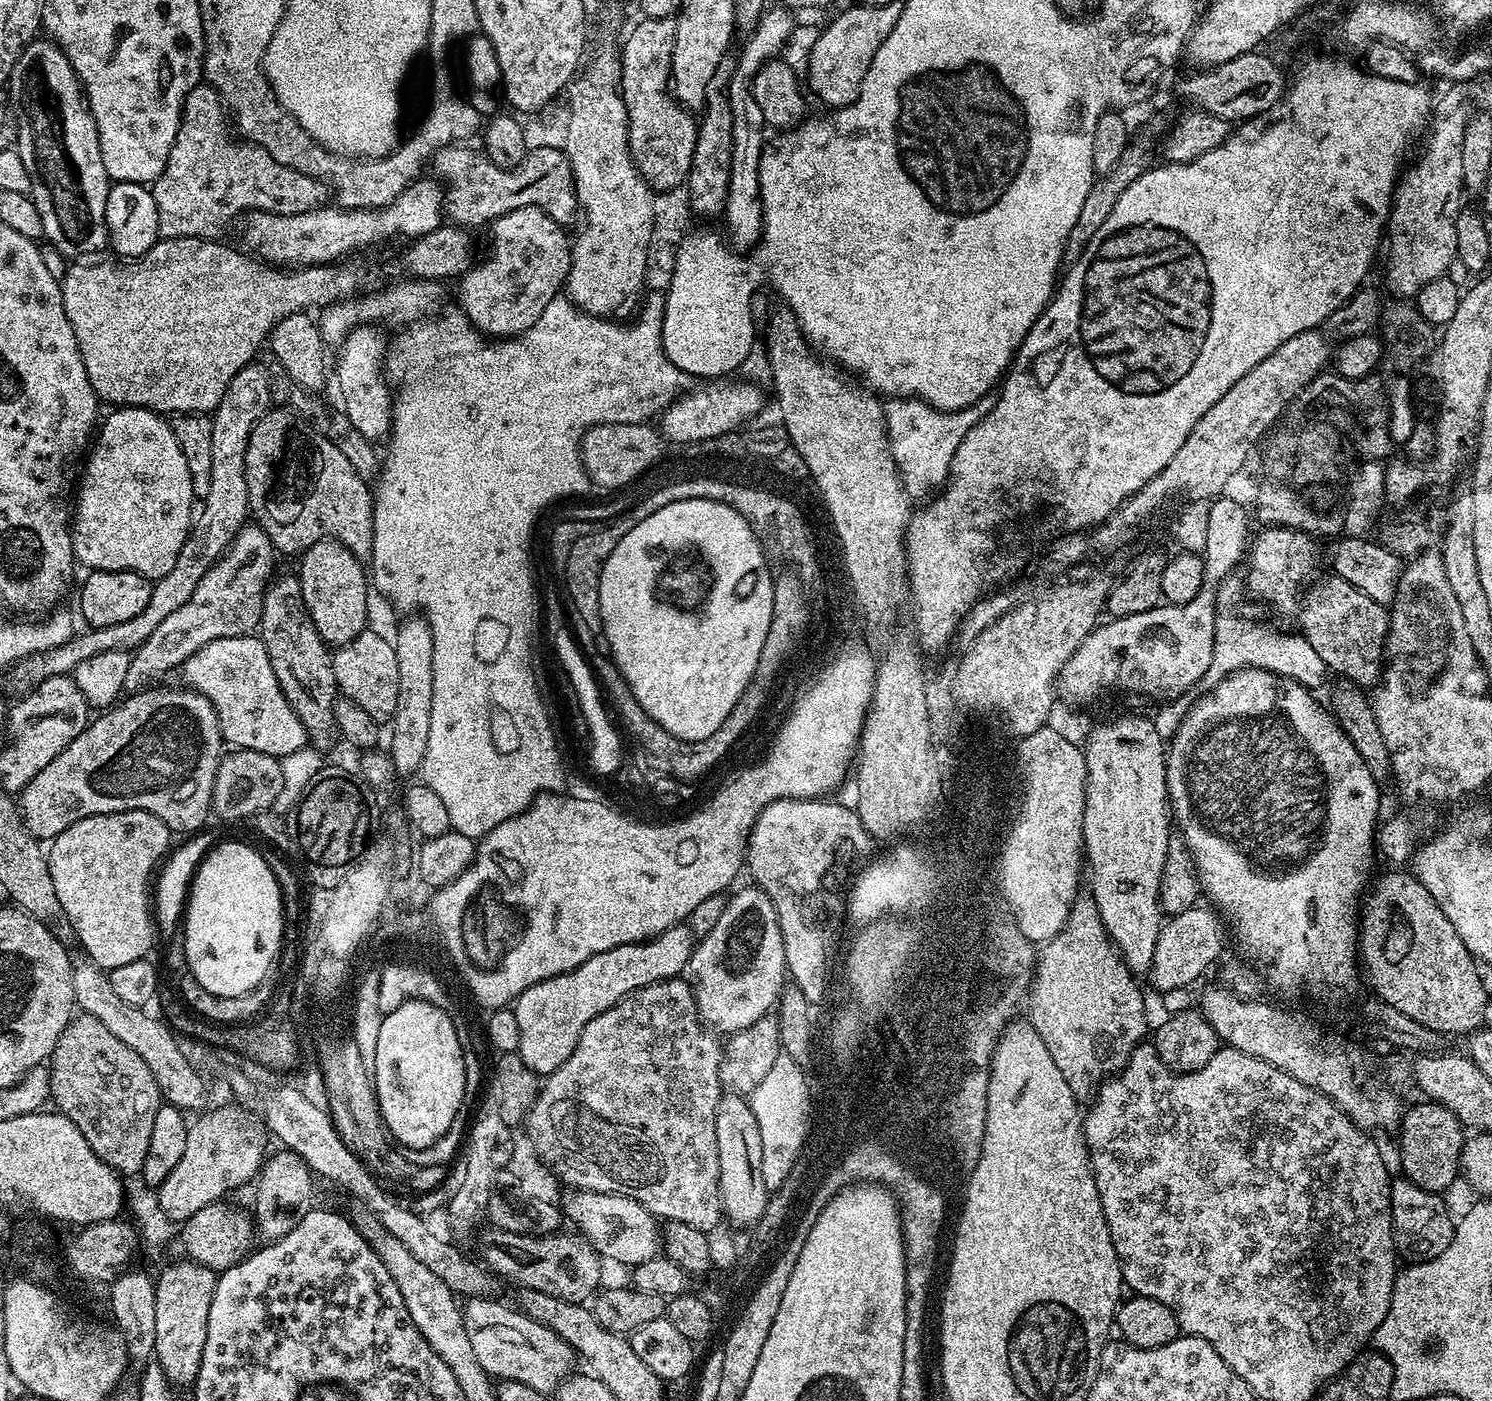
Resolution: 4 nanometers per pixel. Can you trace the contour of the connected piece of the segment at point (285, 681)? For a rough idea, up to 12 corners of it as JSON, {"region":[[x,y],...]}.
{"region":[[299,575],[264,592],[258,635],[320,750],[337,735],[332,652]]}

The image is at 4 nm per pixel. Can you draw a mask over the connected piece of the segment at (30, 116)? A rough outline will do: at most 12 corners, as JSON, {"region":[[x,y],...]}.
{"region":[[33,38],[6,81],[43,239],[108,244],[98,126],[66,54]]}

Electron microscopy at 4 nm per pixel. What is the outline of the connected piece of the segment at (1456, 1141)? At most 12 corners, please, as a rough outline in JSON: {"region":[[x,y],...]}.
{"region":[[1446,1106],[1403,1109],[1403,1179],[1447,1193],[1466,1129]]}

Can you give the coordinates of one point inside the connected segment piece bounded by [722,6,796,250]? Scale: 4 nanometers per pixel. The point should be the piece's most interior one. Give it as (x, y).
(743, 214)

